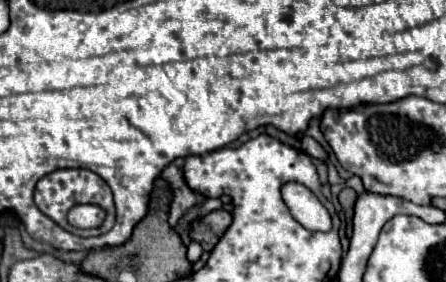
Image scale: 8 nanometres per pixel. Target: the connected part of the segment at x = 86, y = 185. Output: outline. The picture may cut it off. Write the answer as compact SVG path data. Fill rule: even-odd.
M59 169L59 171L45 175L35 187L35 205L41 209L41 213L53 217L57 225L61 225L63 229L67 229L67 231L79 237L94 237L107 233L115 223L115 205L113 205L111 189L99 175L95 175L89 169ZM77 203L95 203L95 205L103 207L107 211L103 225L97 227L97 229L75 229L75 227L71 227L69 221L67 221L67 213Z

